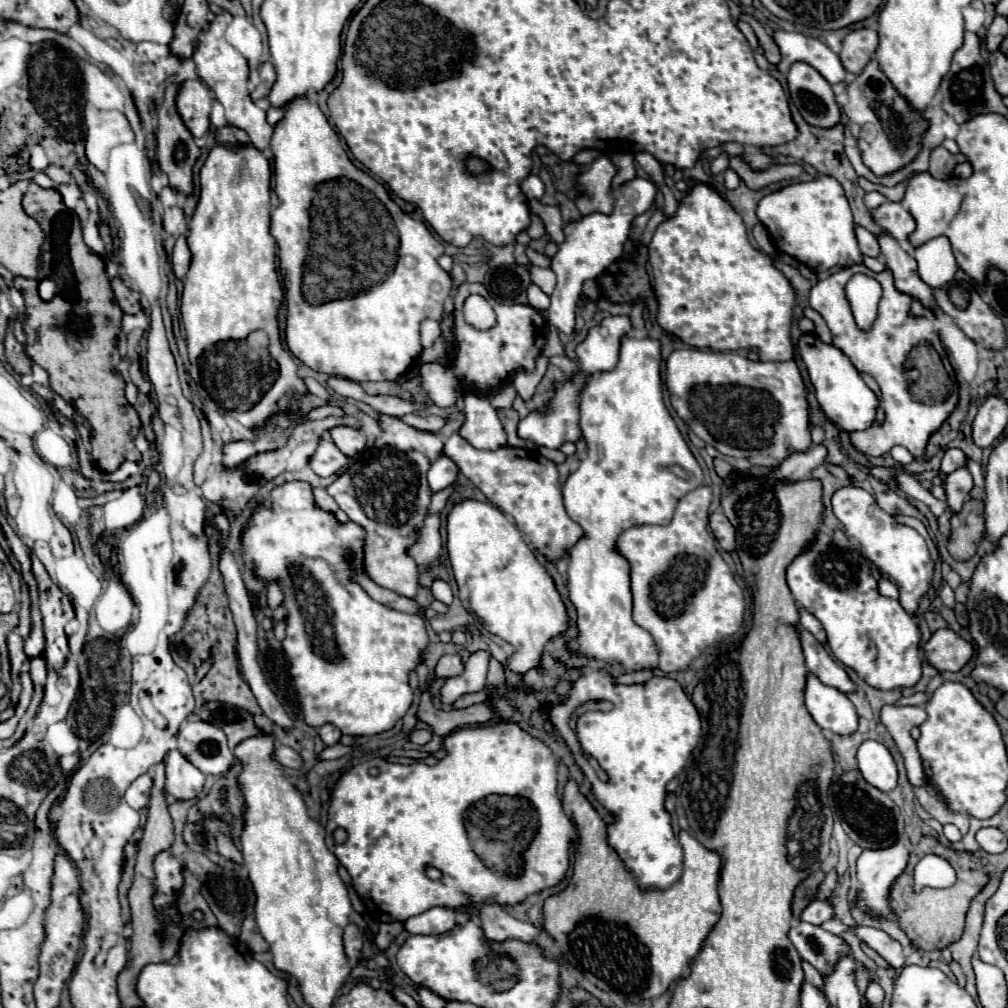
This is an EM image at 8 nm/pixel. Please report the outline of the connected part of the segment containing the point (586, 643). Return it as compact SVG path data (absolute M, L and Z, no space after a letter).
M629 338L621 340L621 356L613 370L595 372L581 394L581 432L587 442L587 458L569 474L563 486L565 510L583 528L583 536L569 548L569 598L577 608L579 640L569 648L581 650L589 658L619 662L627 670L655 668L657 648L651 634L633 622L631 566L617 552L617 538L623 530L639 524L669 524L681 496L703 484L703 470L683 440L677 424L665 408L661 394L661 350L659 340Z

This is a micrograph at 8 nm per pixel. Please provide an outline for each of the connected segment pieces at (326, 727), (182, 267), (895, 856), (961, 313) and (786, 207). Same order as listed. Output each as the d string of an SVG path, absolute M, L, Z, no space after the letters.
M323 724L321 728L317 728L317 732L319 732L321 740L325 742L325 746L333 746L341 738L341 730L335 724Z
M181 236L173 248L173 254L171 254L171 262L173 262L173 272L177 278L183 278L189 270L189 264L191 264L191 252L189 252L189 246L187 246L187 238Z
M897 838L889 848L879 850L863 850L857 860L857 878L863 884L859 898L861 906L867 912L889 916L889 900L887 892L893 880L905 870L909 860L909 842L905 838Z
M963 282L967 284L967 290L973 294L975 302L969 304L967 310L957 310L949 296L947 296L947 288L937 288L935 290L935 302L937 306L947 312L949 316L955 318L957 326L971 338L975 340L977 344L985 346L985 348L991 348L991 350L997 350L997 348L1003 348L1007 344L1007 338L1005 338L1005 328L1003 328L1003 322L995 316L995 312L991 312L991 308L983 302L983 298L977 294L975 286L971 282Z
M819 176L811 182L797 182L767 194L757 206L759 222L769 230L773 244L797 258L815 272L833 266L859 264L861 252L853 234L855 222L843 186L833 176Z

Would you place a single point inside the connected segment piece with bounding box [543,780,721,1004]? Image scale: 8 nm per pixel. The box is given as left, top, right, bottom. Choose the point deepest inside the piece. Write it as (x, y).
(634, 945)

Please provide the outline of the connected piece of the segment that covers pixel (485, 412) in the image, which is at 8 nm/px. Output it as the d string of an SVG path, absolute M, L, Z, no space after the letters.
M469 392L465 398L465 422L459 434L477 450L497 450L507 444L505 430L487 398Z

